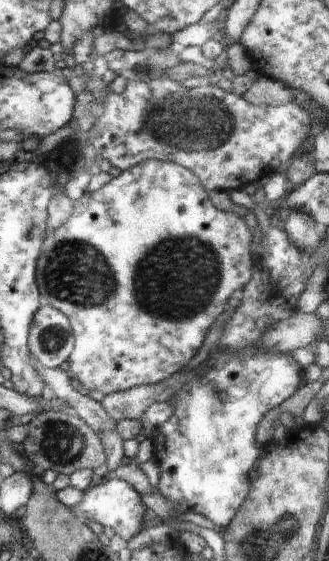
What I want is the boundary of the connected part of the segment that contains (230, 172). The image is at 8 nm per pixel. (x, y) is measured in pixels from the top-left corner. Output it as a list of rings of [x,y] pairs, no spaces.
[[[152,79],[150,82],[144,81],[128,81],[126,89],[122,94],[113,93],[110,90],[107,101],[105,102],[105,109],[102,116],[95,120],[92,128],[89,130],[89,143],[94,146],[97,154],[102,158],[108,160],[114,168],[120,170],[130,170],[133,166],[140,165],[141,162],[154,159],[156,161],[166,161],[169,163],[176,163],[193,172],[200,181],[202,188],[210,194],[213,190],[222,190],[231,192],[233,190],[241,190],[251,182],[262,182],[267,176],[275,172],[276,165],[288,162],[295,152],[302,148],[302,142],[306,138],[309,130],[309,118],[302,111],[299,105],[288,103],[285,105],[257,105],[250,104],[243,96],[236,93],[227,92],[218,87],[218,85],[202,83],[198,87],[192,89],[186,87],[183,83],[173,81],[172,79]]]

